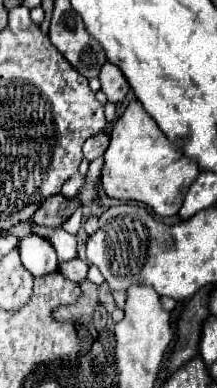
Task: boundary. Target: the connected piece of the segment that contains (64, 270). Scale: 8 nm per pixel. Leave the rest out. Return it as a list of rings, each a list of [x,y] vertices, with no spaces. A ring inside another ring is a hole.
[[[69,260],[69,262],[59,262],[59,272],[65,276],[65,278],[69,278],[69,280],[73,280],[73,282],[81,282],[81,280],[85,280],[87,278],[87,262],[83,262],[83,260]]]

